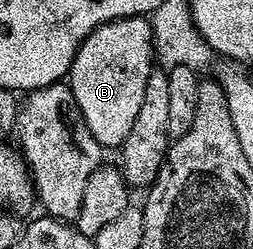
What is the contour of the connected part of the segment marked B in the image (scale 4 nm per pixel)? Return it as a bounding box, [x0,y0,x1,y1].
[68,16,154,147]

